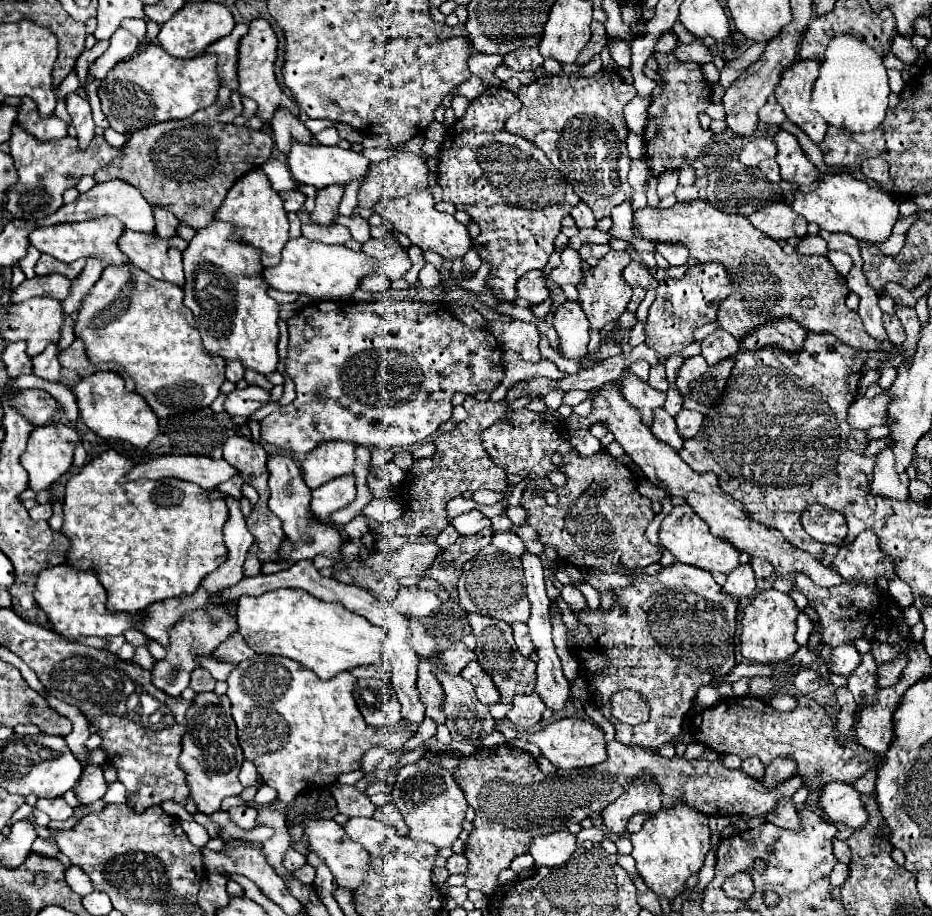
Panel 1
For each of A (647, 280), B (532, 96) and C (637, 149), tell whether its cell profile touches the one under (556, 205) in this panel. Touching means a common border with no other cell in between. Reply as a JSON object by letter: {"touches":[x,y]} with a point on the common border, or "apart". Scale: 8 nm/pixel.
{"A":"apart","B":{"touches":[539,148]},"C":"apart"}

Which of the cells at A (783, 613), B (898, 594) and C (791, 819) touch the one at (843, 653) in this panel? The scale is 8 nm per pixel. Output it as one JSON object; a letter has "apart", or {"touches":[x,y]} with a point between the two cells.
{"A":"apart","B":"apart","C":"apart"}

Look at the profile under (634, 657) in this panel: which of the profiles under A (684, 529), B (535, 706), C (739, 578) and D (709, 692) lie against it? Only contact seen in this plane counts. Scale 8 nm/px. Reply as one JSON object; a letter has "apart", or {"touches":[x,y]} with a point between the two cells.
{"A":{"touches":[693,565]},"B":"apart","C":{"touches":[728,594]},"D":{"touches":[699,688]}}

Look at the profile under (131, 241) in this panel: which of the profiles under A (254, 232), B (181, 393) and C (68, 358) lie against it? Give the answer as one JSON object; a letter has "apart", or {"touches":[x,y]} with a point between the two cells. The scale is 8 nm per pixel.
{"A":"apart","B":{"touches":[153,276]},"C":"apart"}

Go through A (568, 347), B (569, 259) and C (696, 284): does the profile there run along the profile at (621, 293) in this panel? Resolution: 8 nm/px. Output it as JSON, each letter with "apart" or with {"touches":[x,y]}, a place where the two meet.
{"A":{"touches":[585,314]},"B":{"touches":[582,278]},"C":"apart"}

